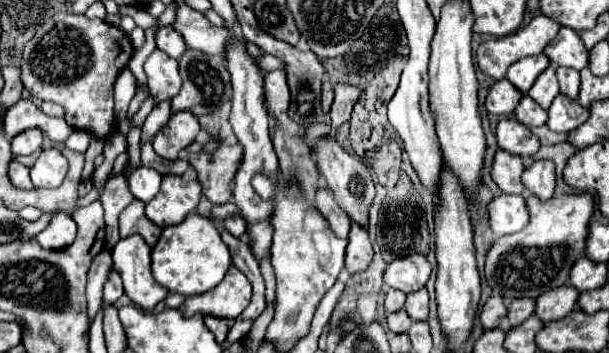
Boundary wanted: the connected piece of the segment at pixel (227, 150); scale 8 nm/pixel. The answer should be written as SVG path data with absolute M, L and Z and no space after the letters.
M222 144L212 154L198 152L188 156L188 162L198 172L202 192L212 204L226 204L232 198L230 182L238 168L238 160L242 160L242 148L238 148L238 144Z

